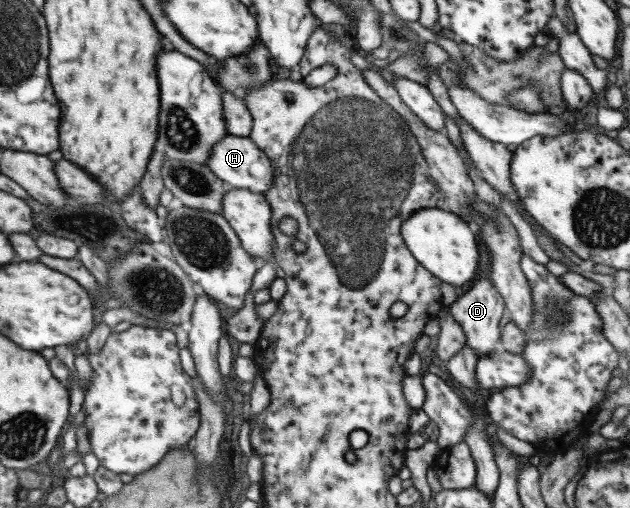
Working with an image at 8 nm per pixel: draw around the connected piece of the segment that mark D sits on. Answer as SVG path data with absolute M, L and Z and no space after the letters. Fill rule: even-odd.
M487 278L475 279L473 285L448 305L451 316L464 332L466 342L476 358L483 358L499 348L499 320L505 314L504 302L501 295Z

